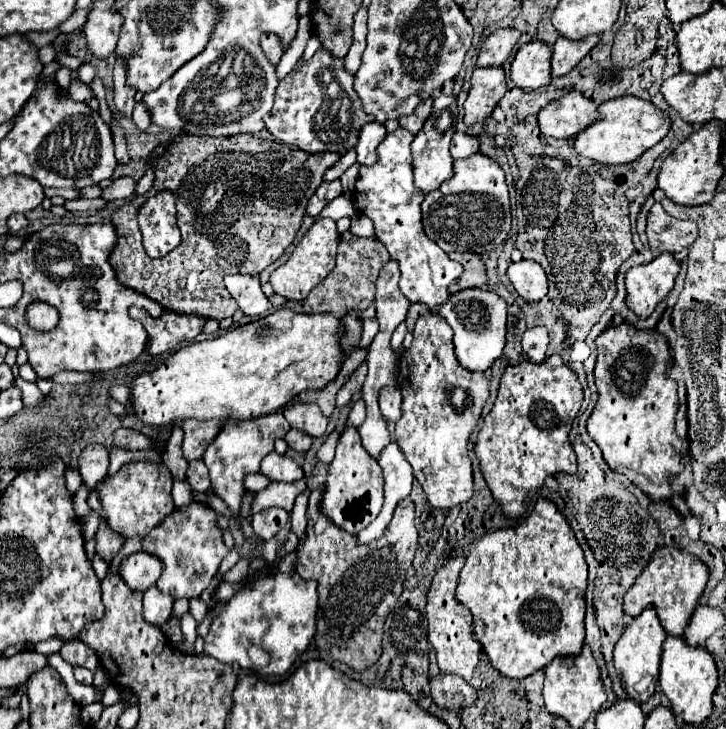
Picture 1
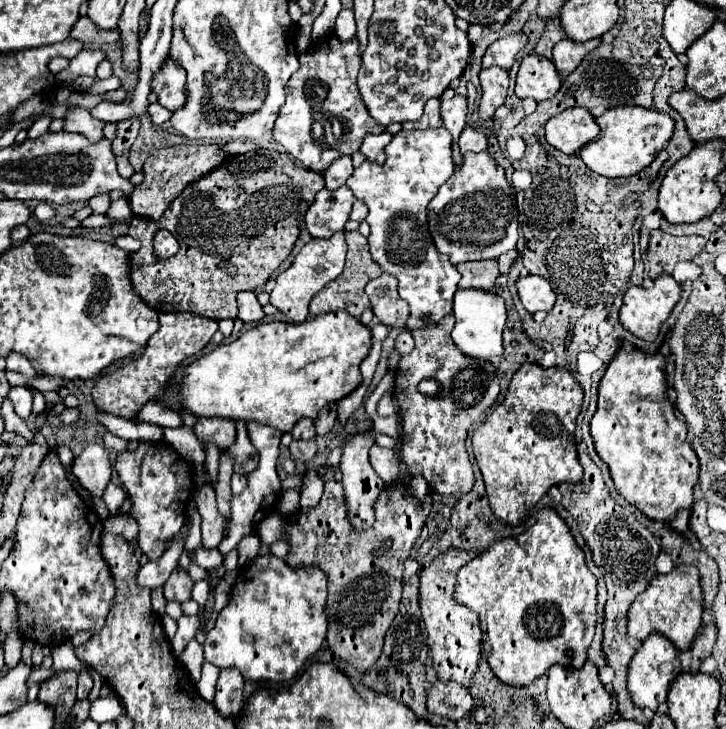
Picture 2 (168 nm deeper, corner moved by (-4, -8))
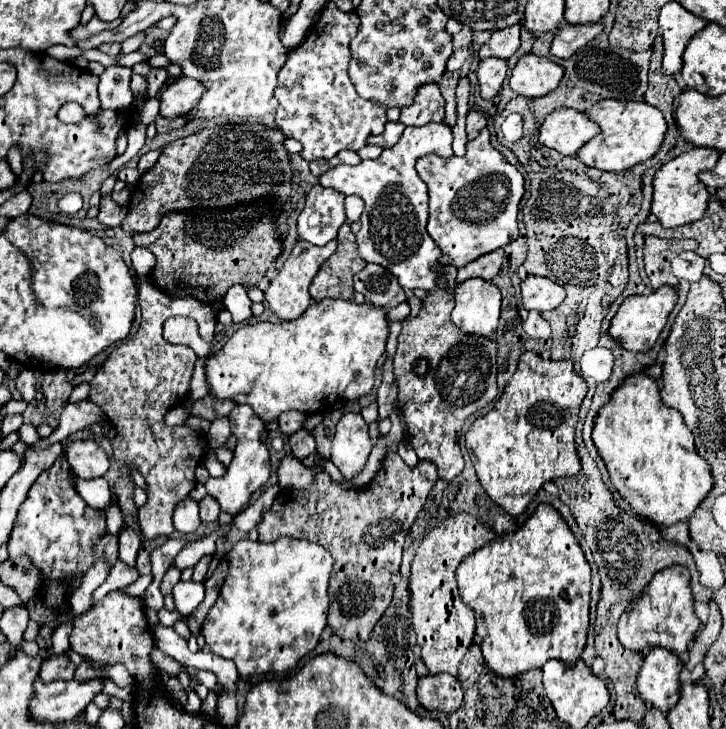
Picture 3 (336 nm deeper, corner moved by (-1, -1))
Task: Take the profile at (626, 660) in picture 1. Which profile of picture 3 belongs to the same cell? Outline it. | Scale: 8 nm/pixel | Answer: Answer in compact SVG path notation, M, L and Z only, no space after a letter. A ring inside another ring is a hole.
M650 648L638 676L638 690L646 704L668 712L680 700L680 670L684 664L666 648Z

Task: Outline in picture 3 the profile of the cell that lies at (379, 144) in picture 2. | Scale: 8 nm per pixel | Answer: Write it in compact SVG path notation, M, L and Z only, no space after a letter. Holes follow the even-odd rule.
M386 122L384 132L378 134L378 136L372 136L368 142L376 144L380 148L388 148L388 146L394 146L400 140L402 132L404 132L404 124L400 124L400 122Z

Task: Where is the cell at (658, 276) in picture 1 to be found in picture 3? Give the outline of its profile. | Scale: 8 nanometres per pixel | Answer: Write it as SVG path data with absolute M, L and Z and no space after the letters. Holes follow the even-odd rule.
M666 286L654 290L648 296L628 296L622 302L622 306L618 308L616 316L612 318L608 334L614 340L620 340L622 348L626 348L630 352L648 352L656 344L660 332L664 330L666 320L668 320L672 308L676 306L676 300L678 300L676 290L674 288L666 288Z

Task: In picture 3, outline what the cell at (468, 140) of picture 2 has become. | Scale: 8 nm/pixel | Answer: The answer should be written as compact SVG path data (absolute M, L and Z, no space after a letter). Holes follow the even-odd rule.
M470 110L468 112L468 120L466 120L466 132L468 132L468 138L476 138L480 134L480 130L486 126L486 116L478 110Z

